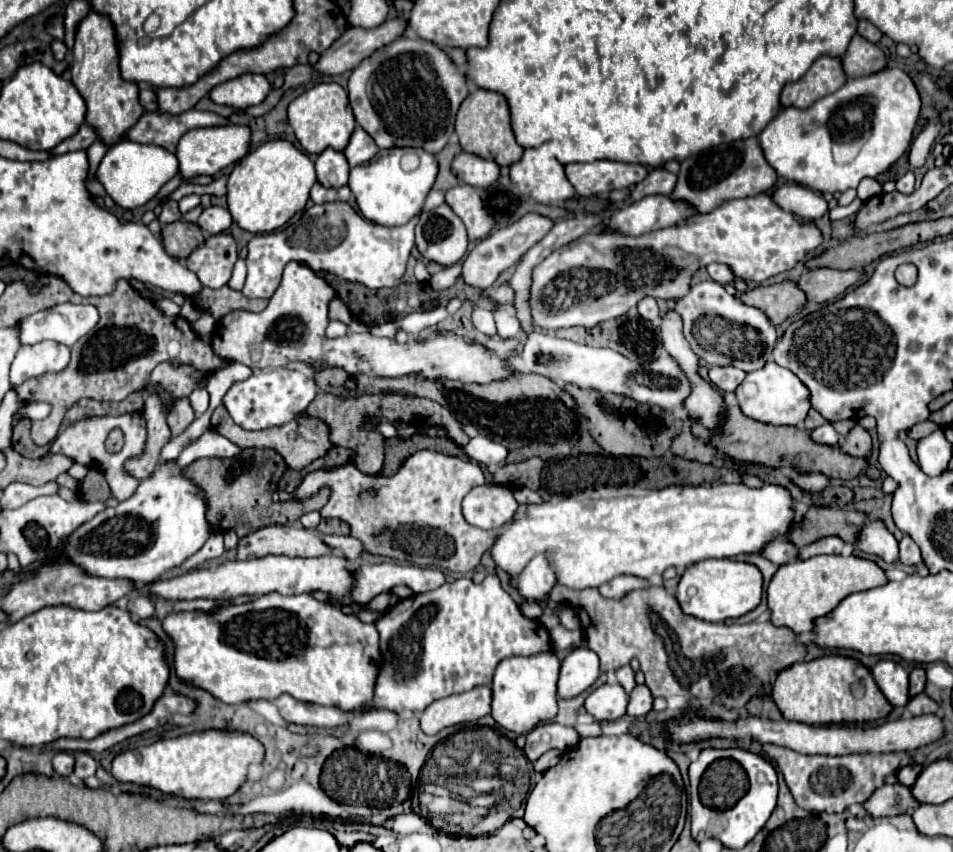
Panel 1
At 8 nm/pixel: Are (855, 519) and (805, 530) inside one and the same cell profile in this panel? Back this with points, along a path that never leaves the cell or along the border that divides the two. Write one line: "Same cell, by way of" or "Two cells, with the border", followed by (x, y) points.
Same cell, by way of (830, 517)

